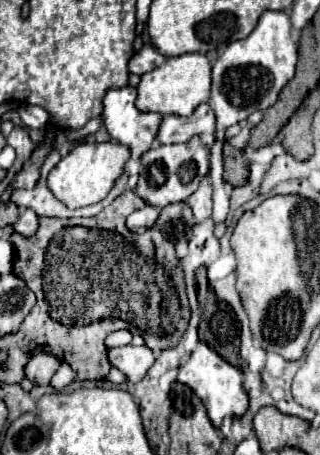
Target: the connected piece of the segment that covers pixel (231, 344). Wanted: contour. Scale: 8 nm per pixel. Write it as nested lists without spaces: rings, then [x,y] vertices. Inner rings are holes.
[[[196,270],[197,299],[202,308],[199,323],[199,339],[215,349],[231,365],[239,365],[239,329],[233,317],[233,309],[219,301],[209,287],[207,270]]]

